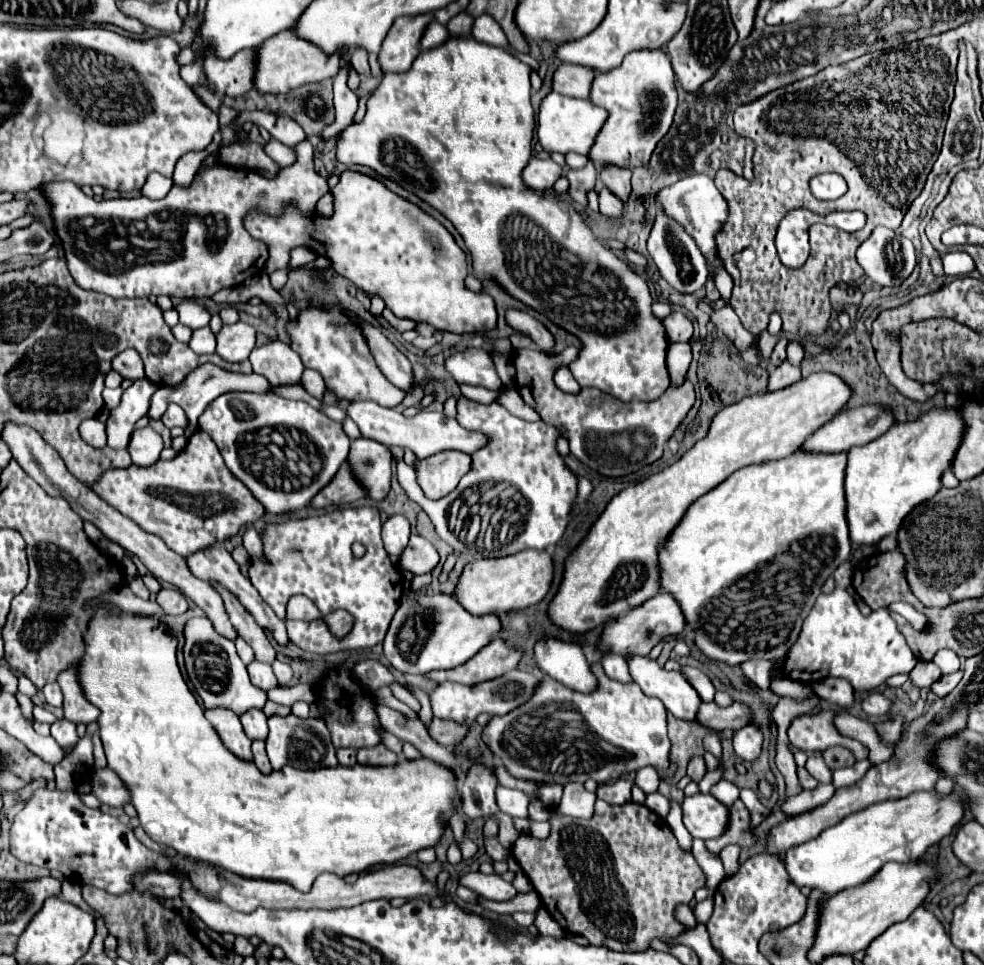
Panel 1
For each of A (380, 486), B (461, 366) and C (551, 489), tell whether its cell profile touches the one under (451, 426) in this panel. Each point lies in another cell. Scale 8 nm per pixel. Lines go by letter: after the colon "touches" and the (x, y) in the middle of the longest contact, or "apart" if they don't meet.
A: touches (376, 441)
B: apart
C: touches (474, 430)

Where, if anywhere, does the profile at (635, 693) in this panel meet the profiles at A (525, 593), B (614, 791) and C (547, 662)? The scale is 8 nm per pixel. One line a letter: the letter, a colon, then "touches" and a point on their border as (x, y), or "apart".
A: apart
B: touches (610, 781)
C: touches (572, 688)

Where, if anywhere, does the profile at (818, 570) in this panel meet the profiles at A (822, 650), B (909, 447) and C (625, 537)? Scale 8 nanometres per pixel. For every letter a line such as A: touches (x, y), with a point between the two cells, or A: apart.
A: touches (800, 630)
B: touches (846, 502)
C: touches (703, 495)

